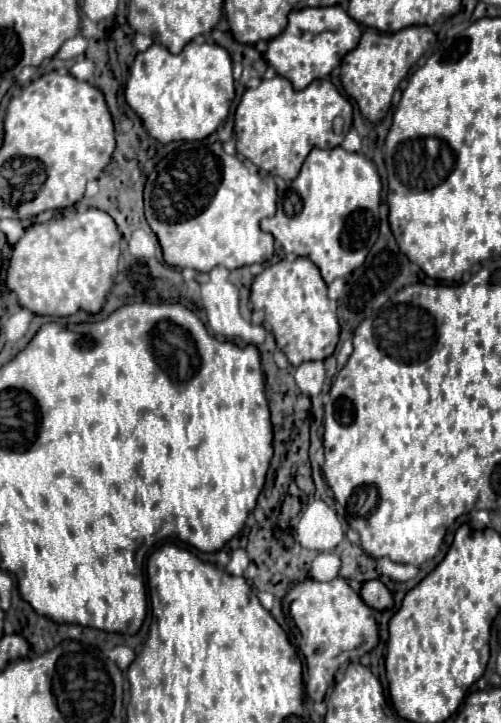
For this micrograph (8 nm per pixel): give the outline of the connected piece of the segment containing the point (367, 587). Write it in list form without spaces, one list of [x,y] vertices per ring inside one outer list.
[[[368,580],[362,584],[360,598],[374,610],[386,610],[392,608],[392,594],[380,580]]]

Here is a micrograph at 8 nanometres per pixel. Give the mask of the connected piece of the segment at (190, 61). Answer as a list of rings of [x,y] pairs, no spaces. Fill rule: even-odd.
[[[188,42],[180,54],[170,54],[164,46],[152,44],[148,50],[138,52],[130,68],[130,76],[124,90],[126,102],[142,118],[148,134],[160,142],[174,140],[204,140],[210,136],[228,116],[234,100],[234,78],[232,60],[228,52],[218,44]]]

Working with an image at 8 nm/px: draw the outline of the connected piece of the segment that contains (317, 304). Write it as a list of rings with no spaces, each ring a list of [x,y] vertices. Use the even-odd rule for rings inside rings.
[[[296,258],[294,262],[280,260],[278,264],[268,266],[252,282],[250,300],[254,308],[266,312],[266,320],[272,324],[276,336],[276,346],[282,348],[288,362],[298,366],[306,360],[324,360],[328,358],[338,342],[340,326],[336,318],[336,302],[326,296],[328,286],[324,284],[318,266],[308,258]],[[280,338],[294,338],[280,346]]]

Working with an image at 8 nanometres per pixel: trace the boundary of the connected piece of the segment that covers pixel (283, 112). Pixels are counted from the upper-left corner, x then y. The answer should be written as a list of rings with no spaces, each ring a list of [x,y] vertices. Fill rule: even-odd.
[[[274,76],[262,80],[256,88],[248,88],[234,114],[234,134],[236,150],[256,162],[262,162],[272,174],[292,180],[300,172],[304,158],[312,146],[330,149],[342,144],[346,130],[352,126],[352,104],[336,90],[330,80],[316,80],[304,90],[292,90],[292,84]],[[336,116],[344,118],[344,132],[334,134],[332,122]]]

